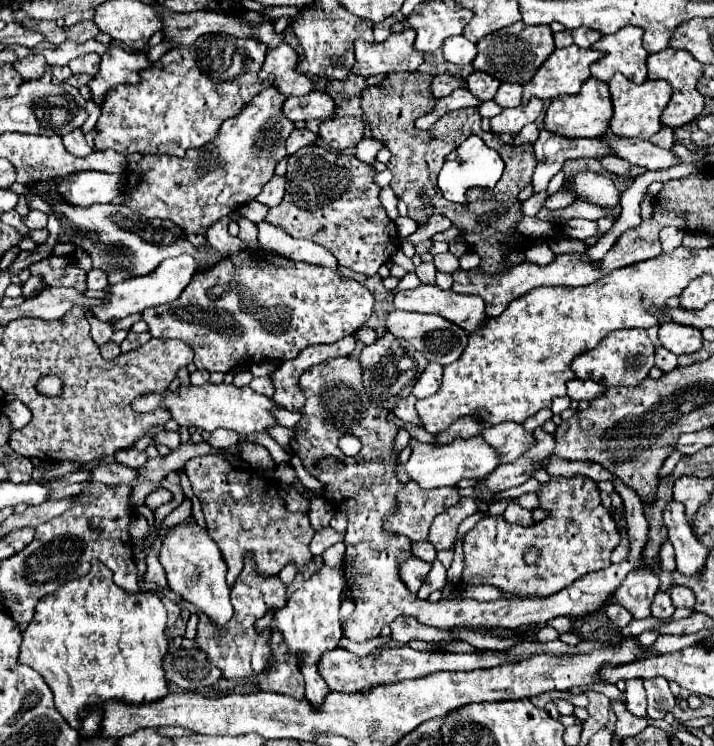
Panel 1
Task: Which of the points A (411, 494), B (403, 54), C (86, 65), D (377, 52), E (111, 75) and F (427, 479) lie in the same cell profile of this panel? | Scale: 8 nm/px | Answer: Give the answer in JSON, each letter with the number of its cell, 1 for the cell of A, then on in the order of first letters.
{"A":1,"B":2,"C":3,"D":2,"E":4,"F":5}

